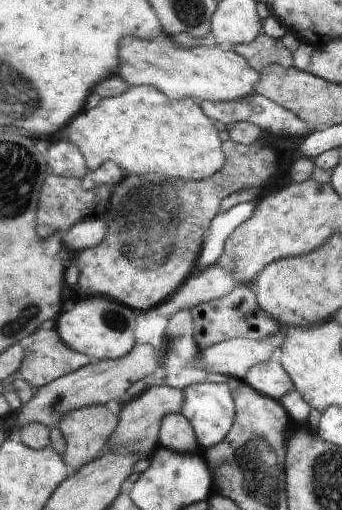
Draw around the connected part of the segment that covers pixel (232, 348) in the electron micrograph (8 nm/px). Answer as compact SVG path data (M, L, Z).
M277 332L267 339L233 338L221 341L199 350L197 365L209 373L226 374L243 381L255 365L275 358L285 337L285 333Z

